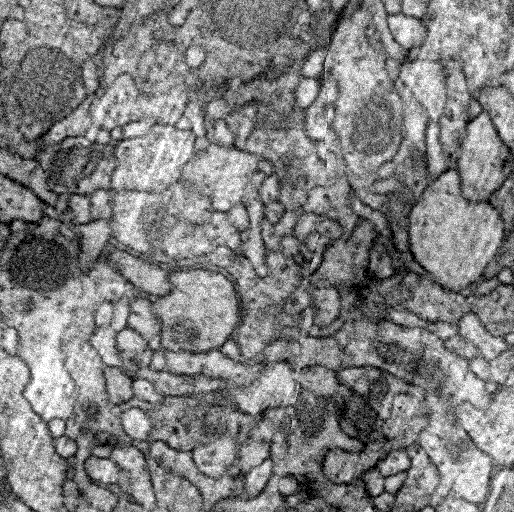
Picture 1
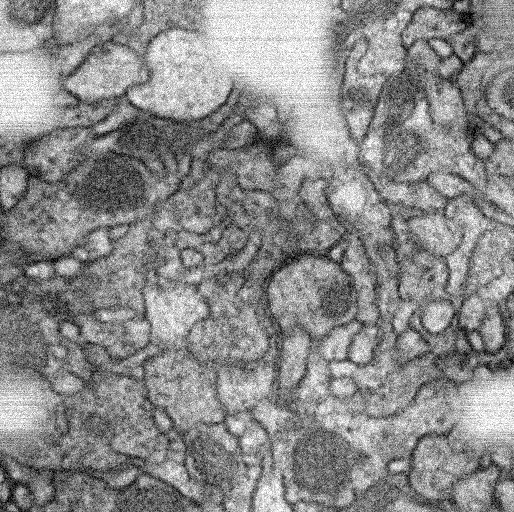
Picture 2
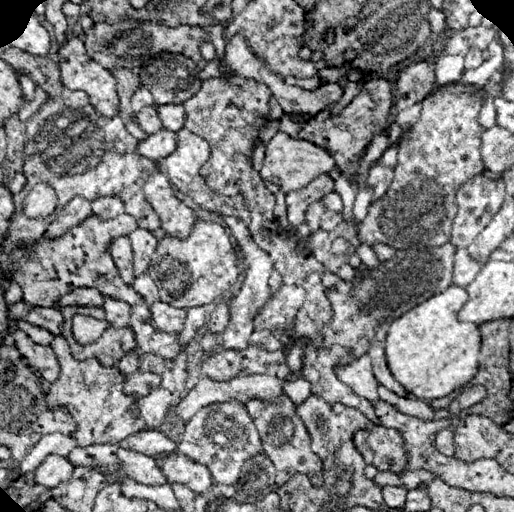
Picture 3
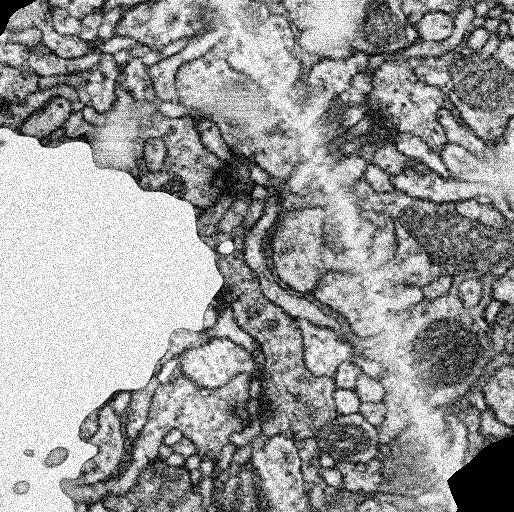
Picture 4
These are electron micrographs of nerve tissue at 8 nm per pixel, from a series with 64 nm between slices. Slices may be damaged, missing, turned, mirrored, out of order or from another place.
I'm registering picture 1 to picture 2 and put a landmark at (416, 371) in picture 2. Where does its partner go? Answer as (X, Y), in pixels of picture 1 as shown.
(93, 385)

